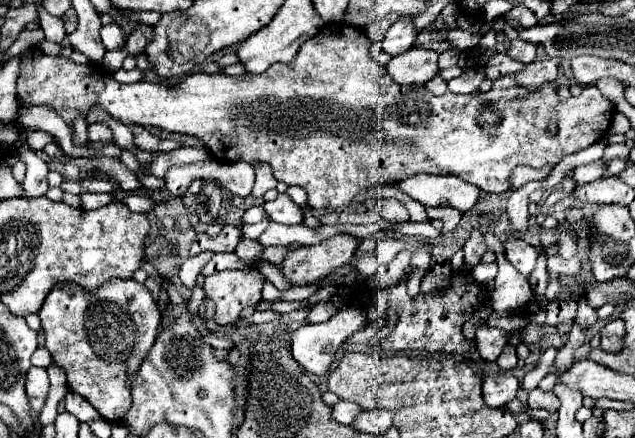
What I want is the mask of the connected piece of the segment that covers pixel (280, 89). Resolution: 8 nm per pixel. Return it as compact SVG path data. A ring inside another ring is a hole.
M329 23L321 29L321 33L317 33L317 37L311 37L309 41L305 41L305 45L301 45L297 57L291 61L291 63L275 63L271 65L267 71L259 73L259 75L253 75L253 73L245 73L241 77L233 77L233 75L227 75L227 73L195 73L191 77L187 77L183 83L179 83L177 87L171 87L167 89L165 85L157 85L157 83L145 83L145 81L139 81L139 83L117 83L113 79L113 75L105 69L99 69L99 65L77 65L73 63L71 59L63 59L63 57L49 57L45 53L41 53L37 47L31 47L23 53L21 57L21 73L19 73L19 79L17 79L17 97L19 97L19 103L29 107L29 105L51 105L57 109L57 113L65 119L65 121L73 121L77 117L77 113L83 113L87 115L89 107L99 103L103 109L107 109L115 119L119 119L121 123L133 123L133 125L153 125L153 127L161 127L161 129L167 129L167 131L177 131L177 133L187 133L187 135L195 135L197 139L201 139L201 143L213 153L213 157L217 161L267 161L271 167L273 167L273 175L277 181L283 181L287 185L299 185L307 191L307 203L309 207L313 209L337 209L337 207L343 207L347 205L353 195L357 195L361 189L365 187L373 187L373 185L387 185L387 183L401 183L405 181L407 177L413 177L417 173L435 173L435 175L457 175L461 177L463 181L467 183L473 183L477 185L481 191L485 193L501 193L509 187L509 175L513 171L515 165L531 165L531 167L543 167L543 165L557 165L565 155L571 155L575 151L581 151L589 145L593 145L595 141L599 141L607 129L609 129L609 123L611 123L611 115L613 115L613 105L599 93L599 89L595 85L587 85L583 87L581 95L579 97L569 97L567 101L557 101L557 95L555 95L555 85L545 85L545 87L539 87L539 91L533 91L533 89L527 89L527 87L521 87L517 85L515 81L515 75L509 73L509 75L503 75L499 77L491 91L487 93L477 93L477 95L455 95L455 93L443 93L443 95L431 95L423 85L399 85L395 83L387 69L381 67L379 63L375 63L369 55L369 47L371 47L371 41L367 39L367 35L357 29L357 27L351 27L347 23ZM483 105L497 105L497 109L501 111L501 117L503 117L503 123L501 123L501 131L497 135L485 135L481 133L479 125L477 125L477 115L479 115L479 109ZM267 119L267 127L265 129L259 129L263 125L263 121ZM549 119L555 119L557 125L559 125L559 131L555 137L551 137L547 133L547 123Z

